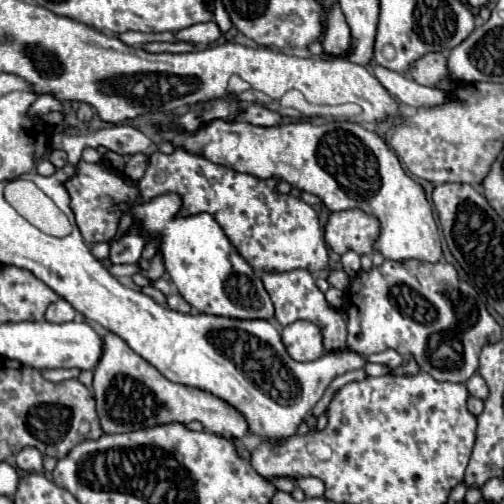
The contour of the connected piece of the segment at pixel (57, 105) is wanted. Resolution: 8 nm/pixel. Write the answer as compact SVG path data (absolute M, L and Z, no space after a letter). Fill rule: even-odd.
M40 95L32 107L30 107L30 117L42 117L44 113L50 113L50 111L62 111L62 103L58 99L54 99L52 95Z

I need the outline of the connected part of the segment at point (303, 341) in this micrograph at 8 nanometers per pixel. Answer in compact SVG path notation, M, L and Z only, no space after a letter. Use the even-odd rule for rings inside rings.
M296 321L286 325L282 329L282 341L296 361L316 361L326 353L320 327L312 321Z

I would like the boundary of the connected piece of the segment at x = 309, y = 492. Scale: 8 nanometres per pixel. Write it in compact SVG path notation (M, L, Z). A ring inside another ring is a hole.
M300 477L296 479L298 487L306 493L306 497L322 497L324 495L324 481L316 477Z

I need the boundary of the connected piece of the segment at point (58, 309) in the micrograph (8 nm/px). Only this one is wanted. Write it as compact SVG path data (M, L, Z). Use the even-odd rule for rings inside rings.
M64 299L54 301L54 303L48 307L48 311L46 311L46 319L48 319L50 323L74 321L74 315L76 315L76 311L74 311L72 305L70 305L68 301L64 301Z

